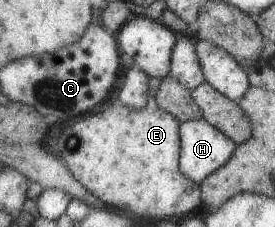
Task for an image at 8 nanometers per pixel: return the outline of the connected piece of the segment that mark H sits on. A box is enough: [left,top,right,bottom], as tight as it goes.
[180,118,236,182]

